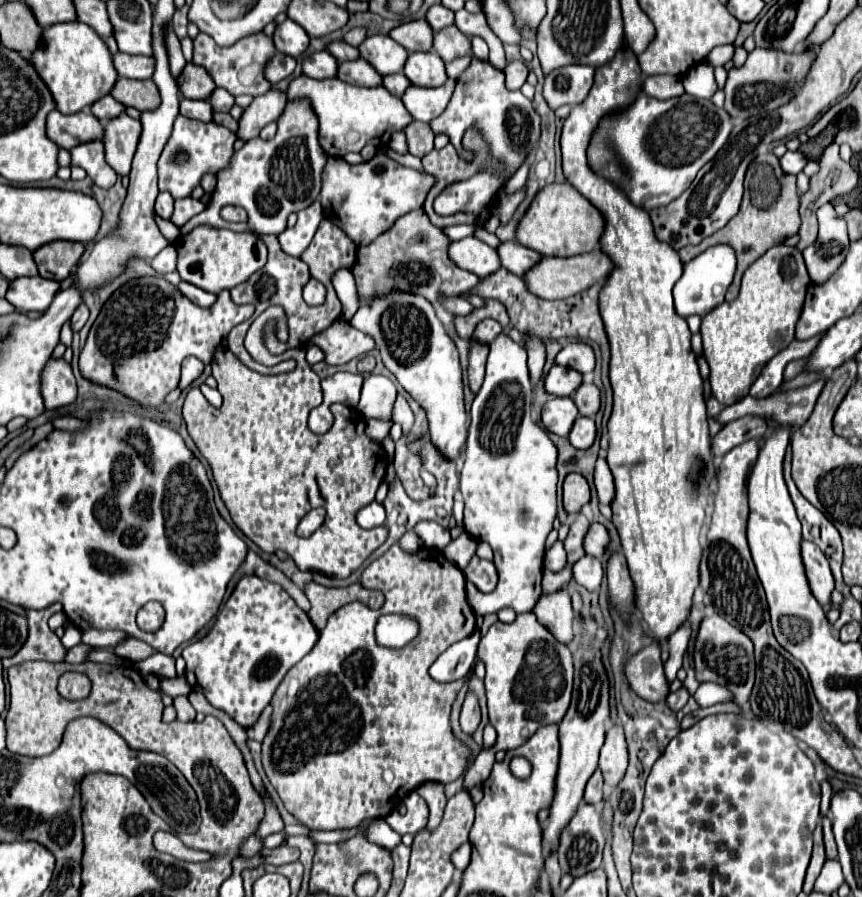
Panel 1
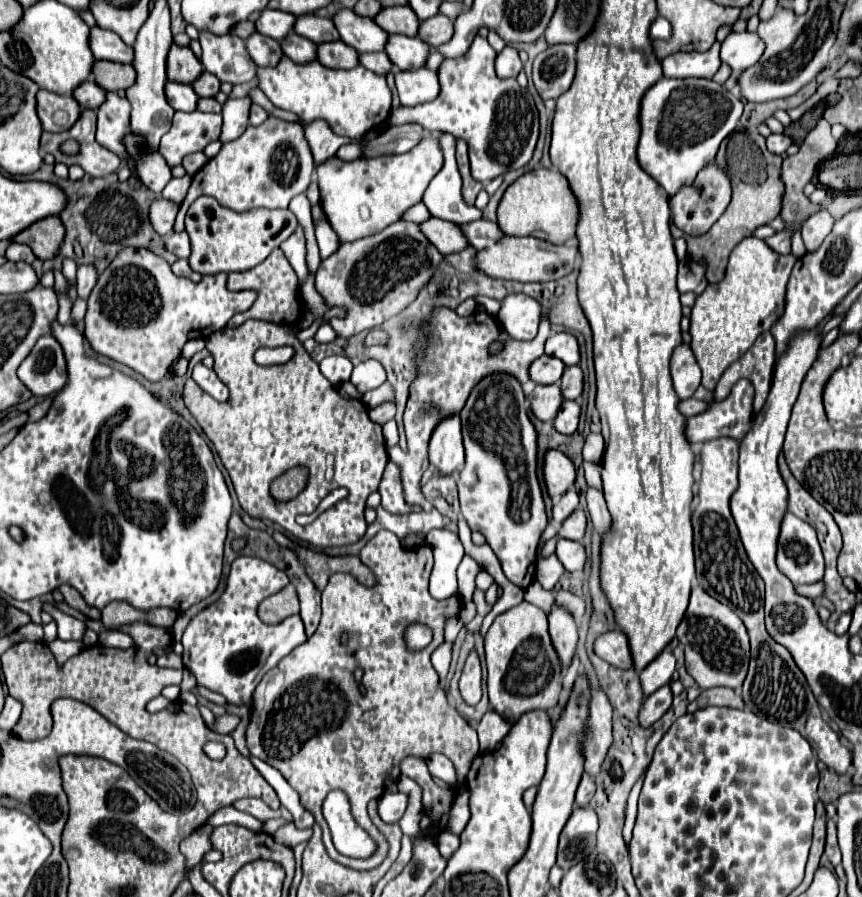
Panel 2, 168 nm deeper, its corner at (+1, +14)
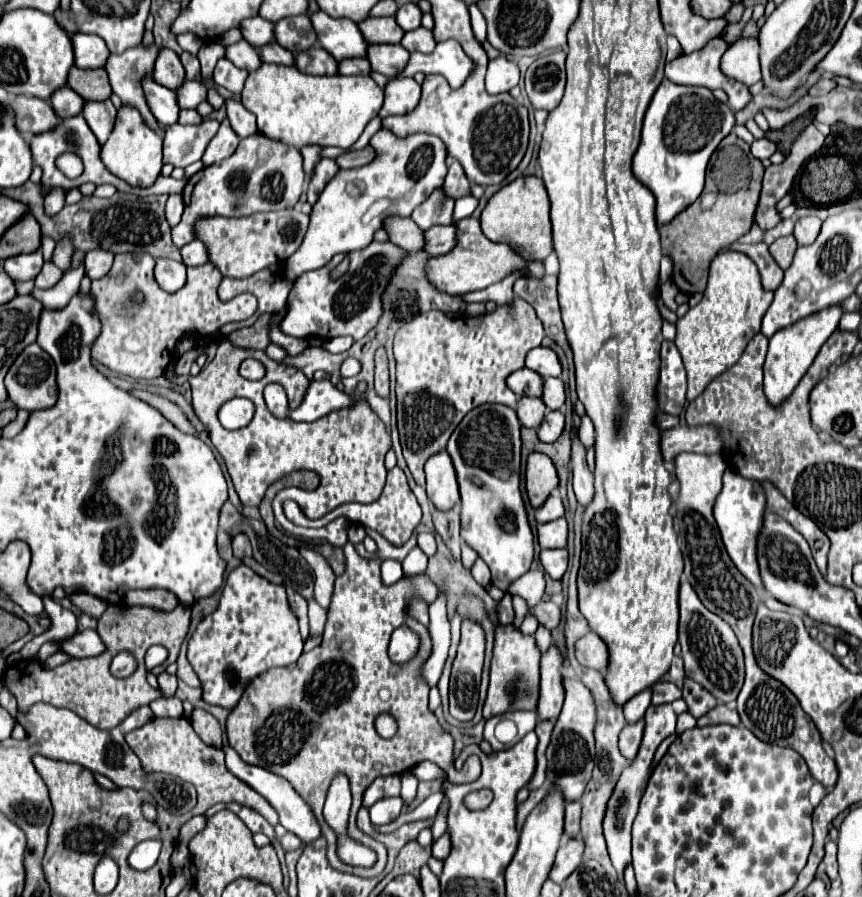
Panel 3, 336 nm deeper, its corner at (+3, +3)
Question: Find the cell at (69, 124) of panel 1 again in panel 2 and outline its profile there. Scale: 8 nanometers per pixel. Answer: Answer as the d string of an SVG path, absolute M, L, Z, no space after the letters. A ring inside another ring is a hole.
M40 90L36 94L36 112L46 132L62 132L78 120L82 108L72 96L60 96Z

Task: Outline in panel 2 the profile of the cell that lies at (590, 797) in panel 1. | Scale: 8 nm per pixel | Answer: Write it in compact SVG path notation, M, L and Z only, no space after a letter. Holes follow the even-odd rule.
M584 774L582 780L580 780L580 786L576 790L576 806L578 808L588 806L588 802L590 802L592 796L594 796L594 780L592 780L592 776Z

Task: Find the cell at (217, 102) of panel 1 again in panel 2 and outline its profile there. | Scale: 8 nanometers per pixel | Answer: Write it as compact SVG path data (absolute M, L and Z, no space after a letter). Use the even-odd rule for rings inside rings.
M204 70L204 72L194 80L192 88L194 88L194 92L196 92L198 96L214 96L214 94L220 90L220 80L218 80L214 74L210 74L210 72Z

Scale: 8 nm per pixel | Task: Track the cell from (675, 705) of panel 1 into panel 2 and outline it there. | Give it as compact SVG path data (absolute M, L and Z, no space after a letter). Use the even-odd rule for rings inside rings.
M666 684L642 702L642 708L638 714L640 726L652 726L656 720L660 720L666 714L670 706L672 706L672 692L670 692L670 686Z

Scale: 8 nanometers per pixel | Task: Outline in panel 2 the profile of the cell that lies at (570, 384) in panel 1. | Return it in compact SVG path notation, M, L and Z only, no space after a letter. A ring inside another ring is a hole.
M544 354L530 364L528 374L530 380L534 380L536 384L556 384L562 378L562 368L564 364L560 360L554 360L552 356Z

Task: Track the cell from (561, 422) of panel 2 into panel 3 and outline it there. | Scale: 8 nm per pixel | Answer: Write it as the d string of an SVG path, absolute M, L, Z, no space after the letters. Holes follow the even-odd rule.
M548 411L540 429L538 429L538 437L544 443L554 443L564 431L564 415L560 411Z

